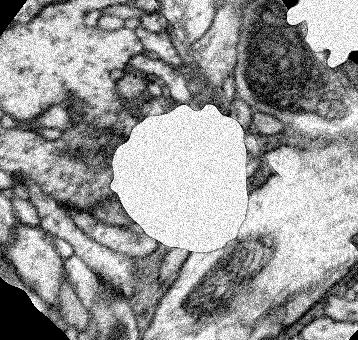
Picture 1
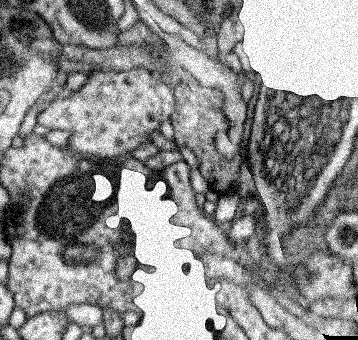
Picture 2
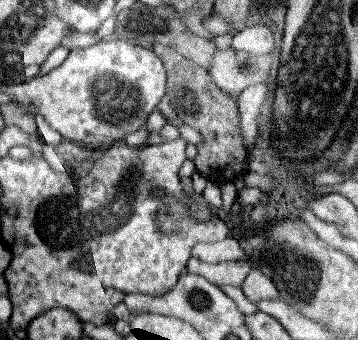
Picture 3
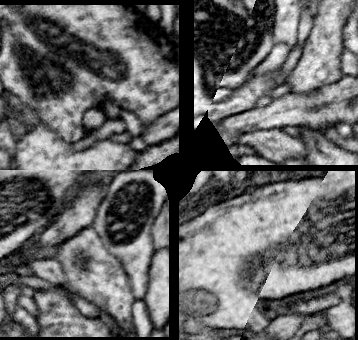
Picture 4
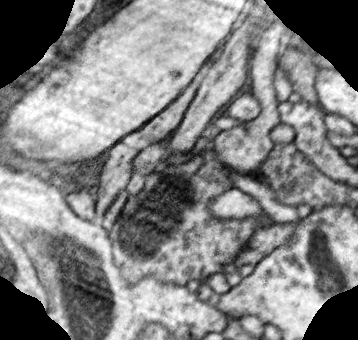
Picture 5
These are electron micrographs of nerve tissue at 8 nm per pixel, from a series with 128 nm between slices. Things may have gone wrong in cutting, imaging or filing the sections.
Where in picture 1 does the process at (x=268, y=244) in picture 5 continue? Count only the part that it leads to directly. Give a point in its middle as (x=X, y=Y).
(x=133, y=83)

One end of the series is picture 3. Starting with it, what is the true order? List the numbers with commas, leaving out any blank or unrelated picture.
3, 2, 4, 1, 5

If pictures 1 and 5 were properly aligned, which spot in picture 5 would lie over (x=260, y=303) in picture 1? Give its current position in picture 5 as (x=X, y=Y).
(x=106, y=51)

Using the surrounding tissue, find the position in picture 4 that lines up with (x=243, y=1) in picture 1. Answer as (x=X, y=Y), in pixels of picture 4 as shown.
(x=242, y=96)

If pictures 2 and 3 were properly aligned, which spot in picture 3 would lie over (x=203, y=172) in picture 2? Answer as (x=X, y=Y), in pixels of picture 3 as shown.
(x=189, y=148)

